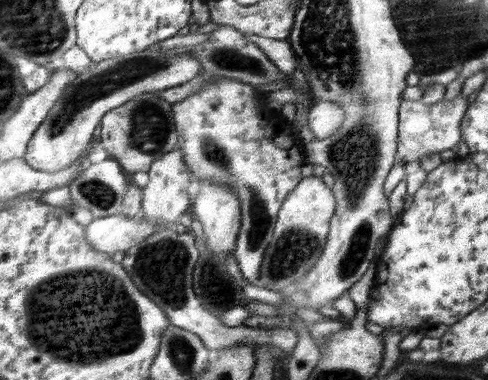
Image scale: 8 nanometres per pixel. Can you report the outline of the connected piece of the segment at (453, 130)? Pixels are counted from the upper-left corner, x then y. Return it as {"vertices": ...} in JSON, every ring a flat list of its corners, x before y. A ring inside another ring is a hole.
{"vertices":[[458,94,453,100,440,100,432,105,423,104,420,101,407,100,401,105,399,113,399,148,397,159,408,165,408,168,416,167,421,156,440,153,458,145,462,139,461,124,464,114,467,113,471,98]]}

